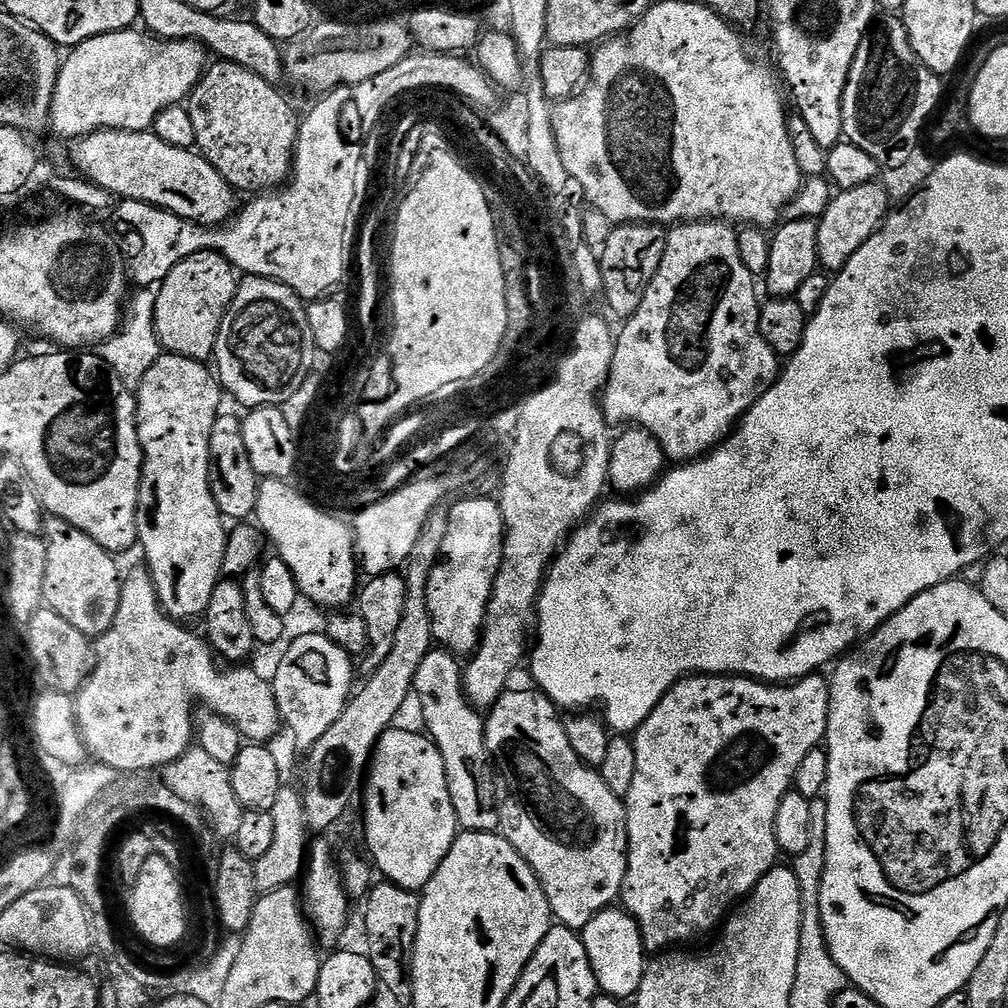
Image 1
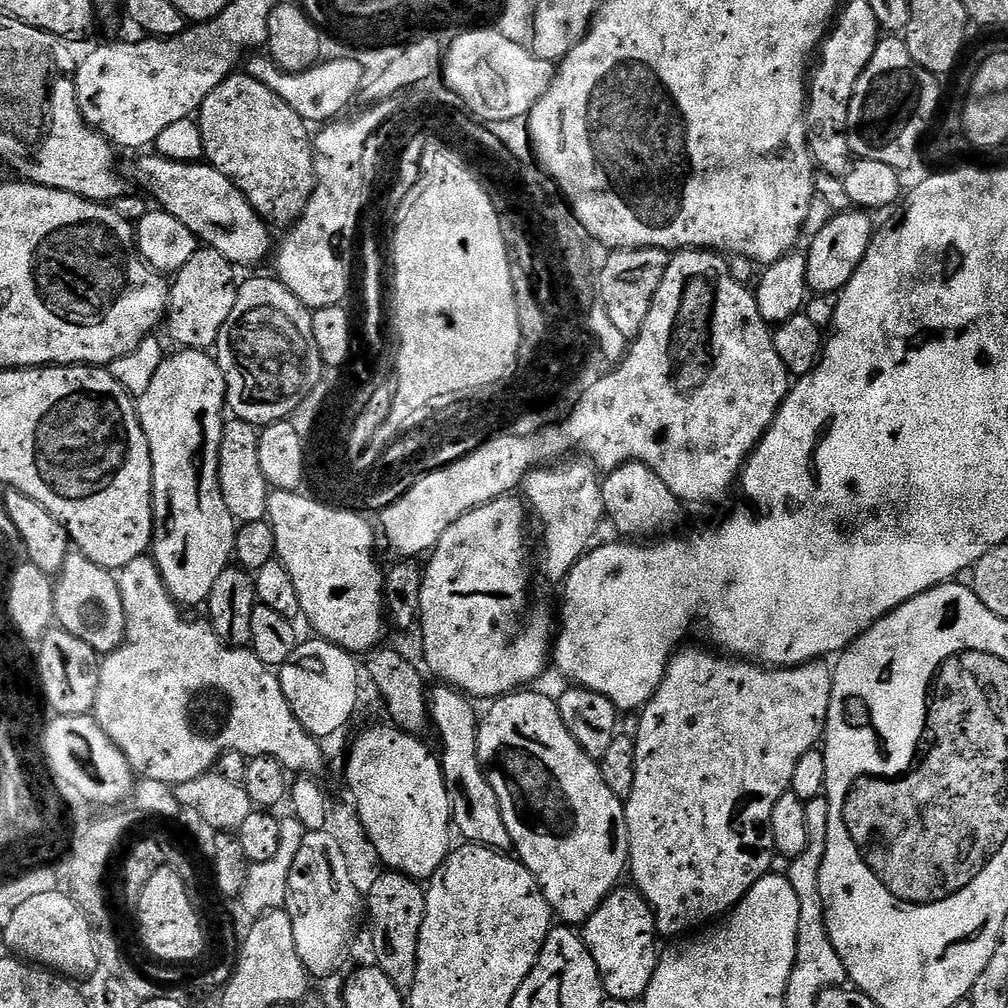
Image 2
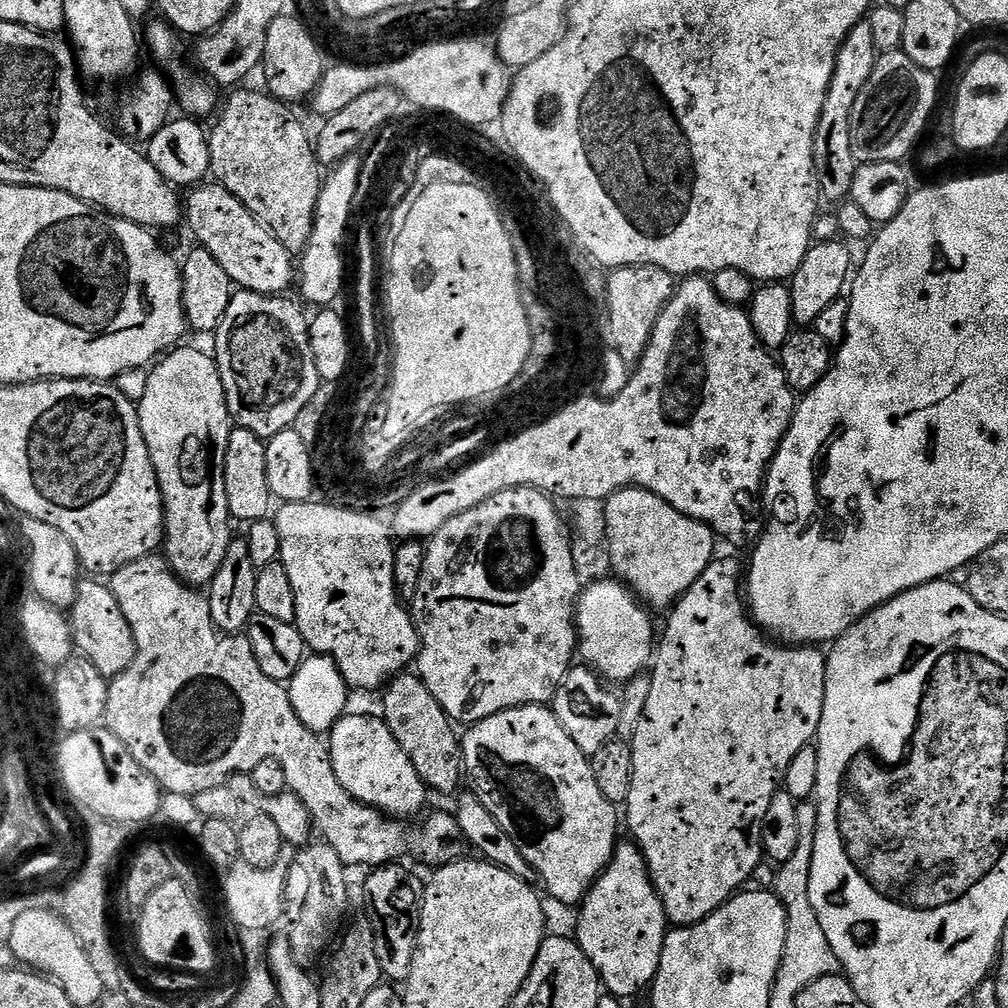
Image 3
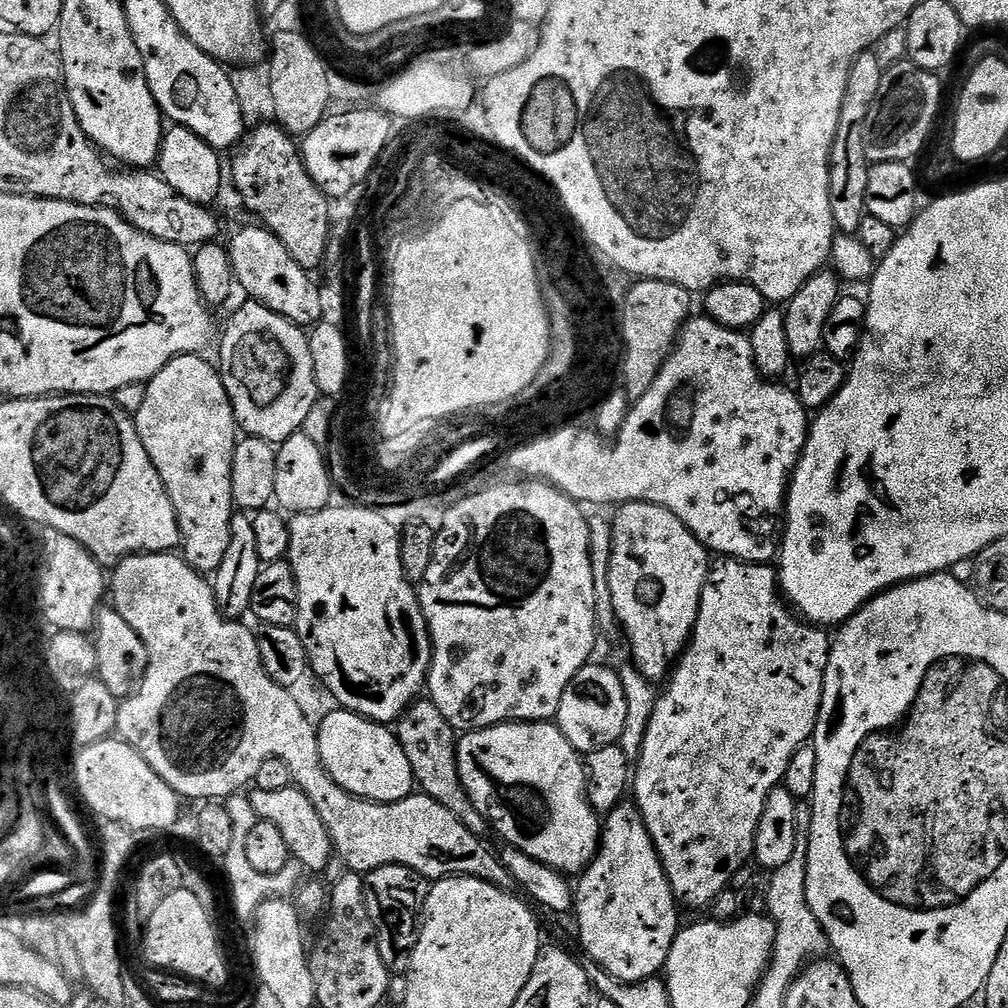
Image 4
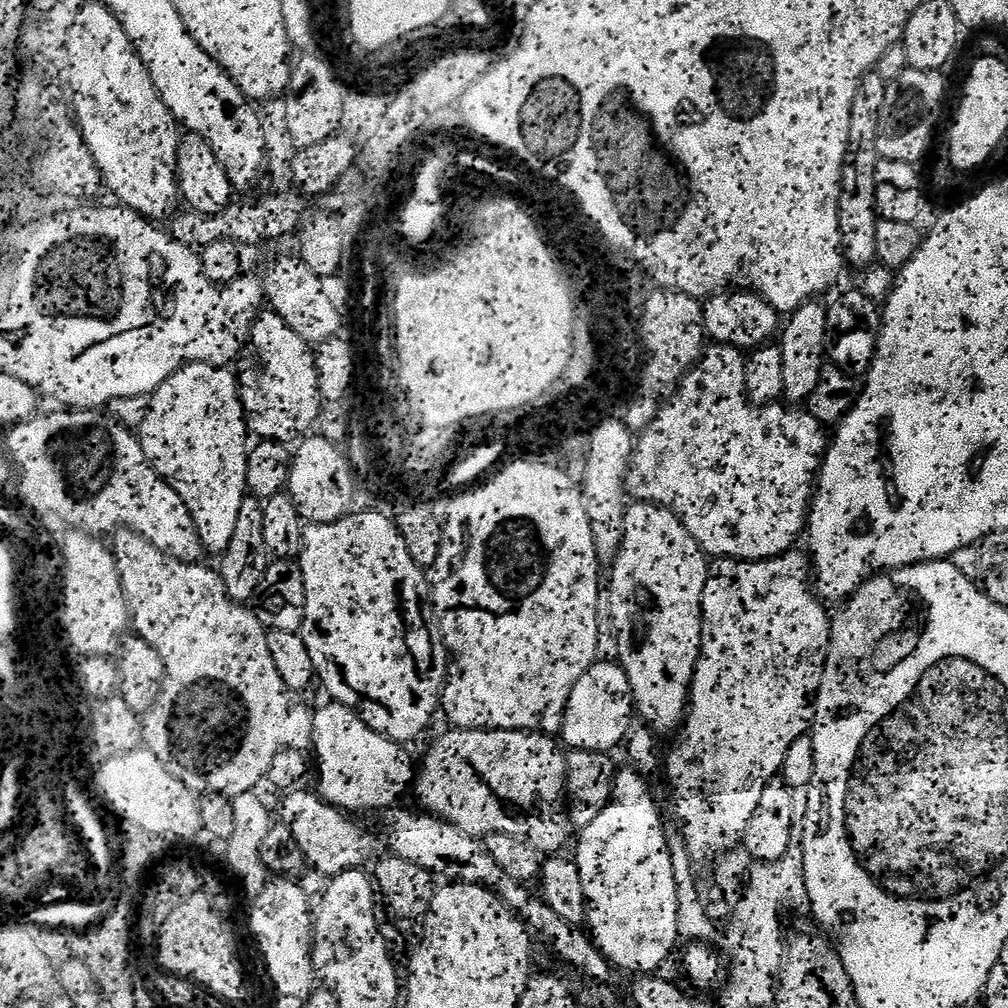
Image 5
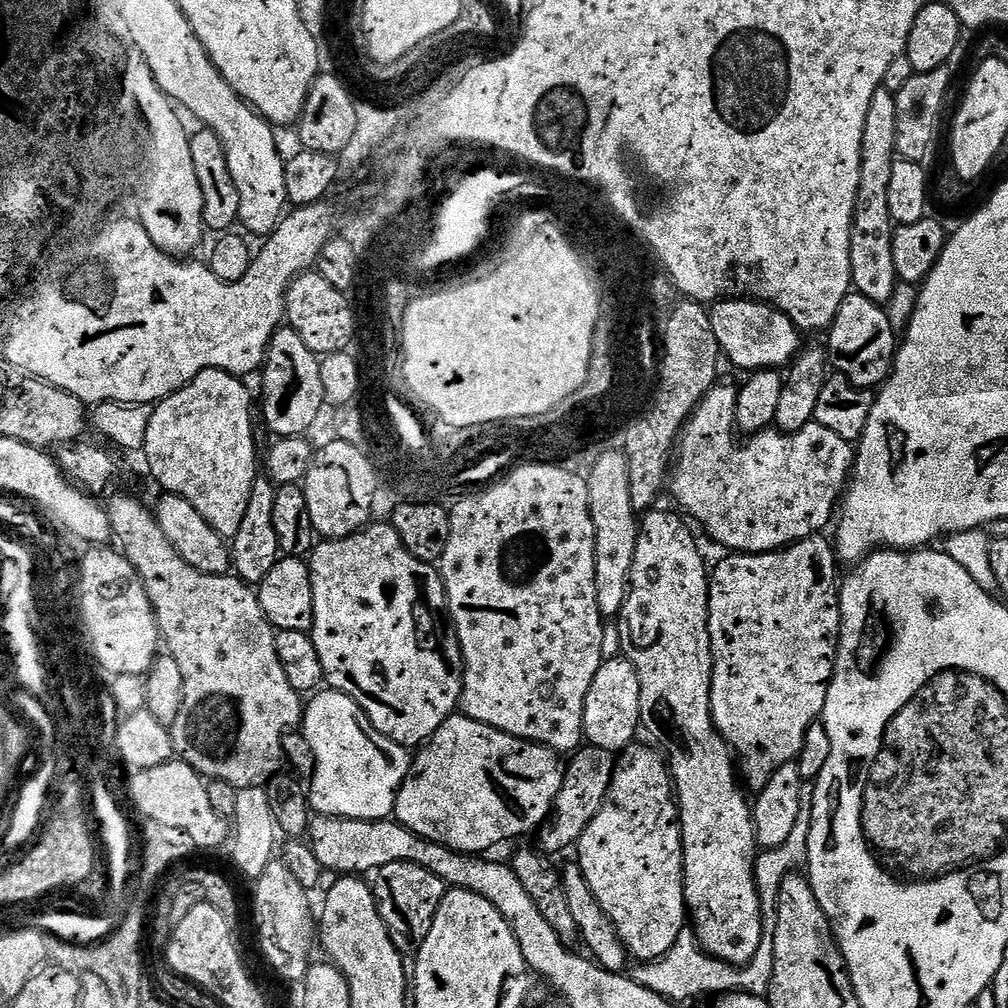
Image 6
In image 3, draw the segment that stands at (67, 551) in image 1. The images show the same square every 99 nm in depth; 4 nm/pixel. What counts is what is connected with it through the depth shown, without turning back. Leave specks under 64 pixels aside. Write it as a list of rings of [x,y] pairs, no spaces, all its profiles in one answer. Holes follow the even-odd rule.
[[[96,578],[79,581],[76,601],[70,609],[70,623],[79,655],[89,660],[106,678],[122,674],[130,666],[130,662],[134,662],[134,630],[130,630],[130,622],[126,622],[126,614],[122,614],[122,606],[118,606],[118,598],[107,583]]]

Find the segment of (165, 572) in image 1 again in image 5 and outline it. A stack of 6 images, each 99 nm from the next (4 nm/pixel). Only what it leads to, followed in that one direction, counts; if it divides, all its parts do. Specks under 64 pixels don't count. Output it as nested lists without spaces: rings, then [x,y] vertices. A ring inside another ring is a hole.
[[[187,364],[177,370],[175,379],[184,380],[180,384],[180,392],[172,392],[173,385],[166,383],[152,393],[149,412],[138,429],[140,445],[153,470],[176,491],[182,502],[186,502],[205,549],[209,553],[222,554],[230,546],[230,538],[234,538],[234,526],[238,522],[238,514],[242,514],[242,502],[249,495],[246,466],[250,433],[240,401],[238,376],[228,366]]]

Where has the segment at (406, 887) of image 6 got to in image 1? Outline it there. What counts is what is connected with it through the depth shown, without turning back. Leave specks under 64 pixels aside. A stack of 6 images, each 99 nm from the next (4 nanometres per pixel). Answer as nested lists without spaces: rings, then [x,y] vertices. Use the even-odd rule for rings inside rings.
[[[380,882],[367,893],[368,905],[362,908],[366,931],[370,936],[370,952],[367,956],[374,966],[376,979],[404,1006],[412,1003],[412,955],[418,934],[418,910],[420,897],[396,884]]]

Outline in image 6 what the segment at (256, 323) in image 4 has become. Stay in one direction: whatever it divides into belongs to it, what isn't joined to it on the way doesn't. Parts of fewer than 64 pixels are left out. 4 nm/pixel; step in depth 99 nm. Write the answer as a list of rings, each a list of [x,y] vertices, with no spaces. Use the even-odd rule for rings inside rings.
[[[291,326],[277,328],[268,343],[268,355],[262,365],[264,372],[264,420],[273,437],[304,436],[316,424],[320,411],[326,408],[322,390],[321,357],[298,338]]]

